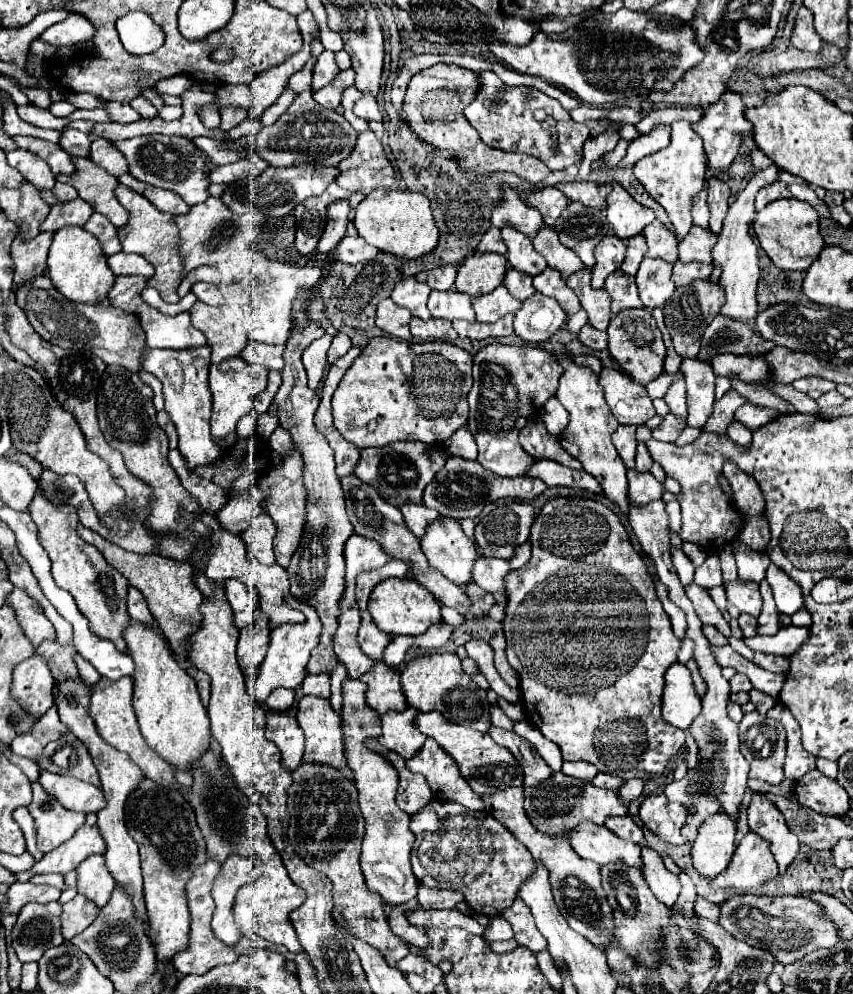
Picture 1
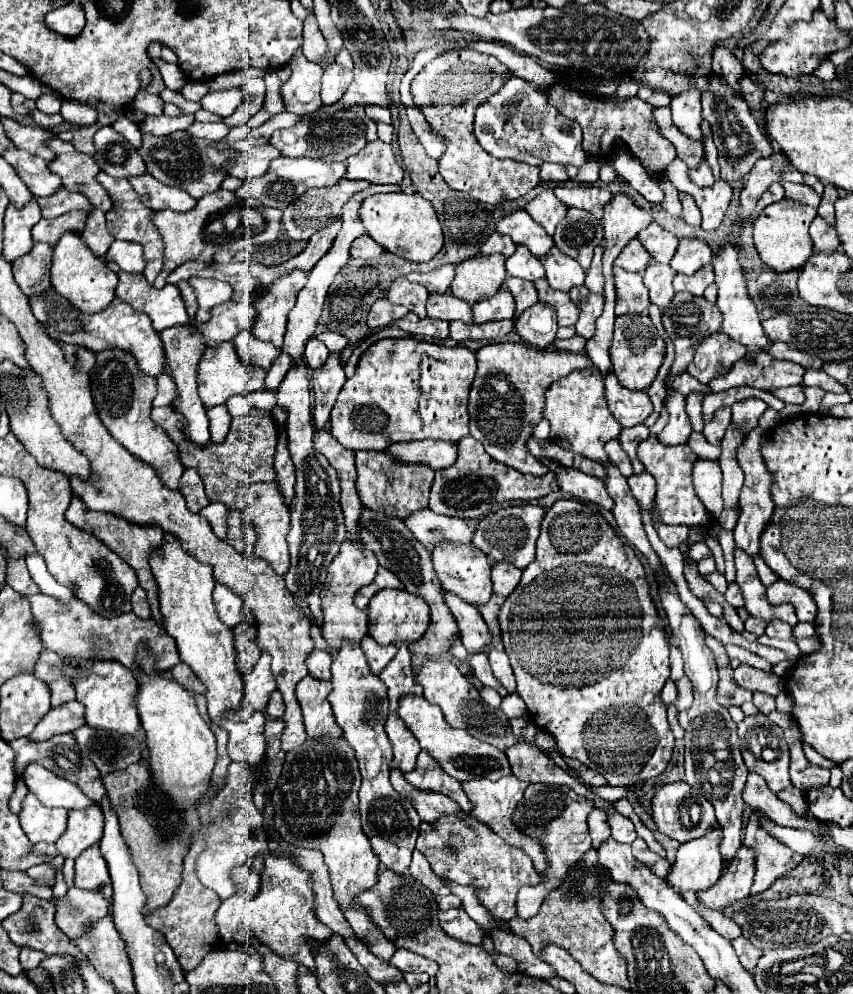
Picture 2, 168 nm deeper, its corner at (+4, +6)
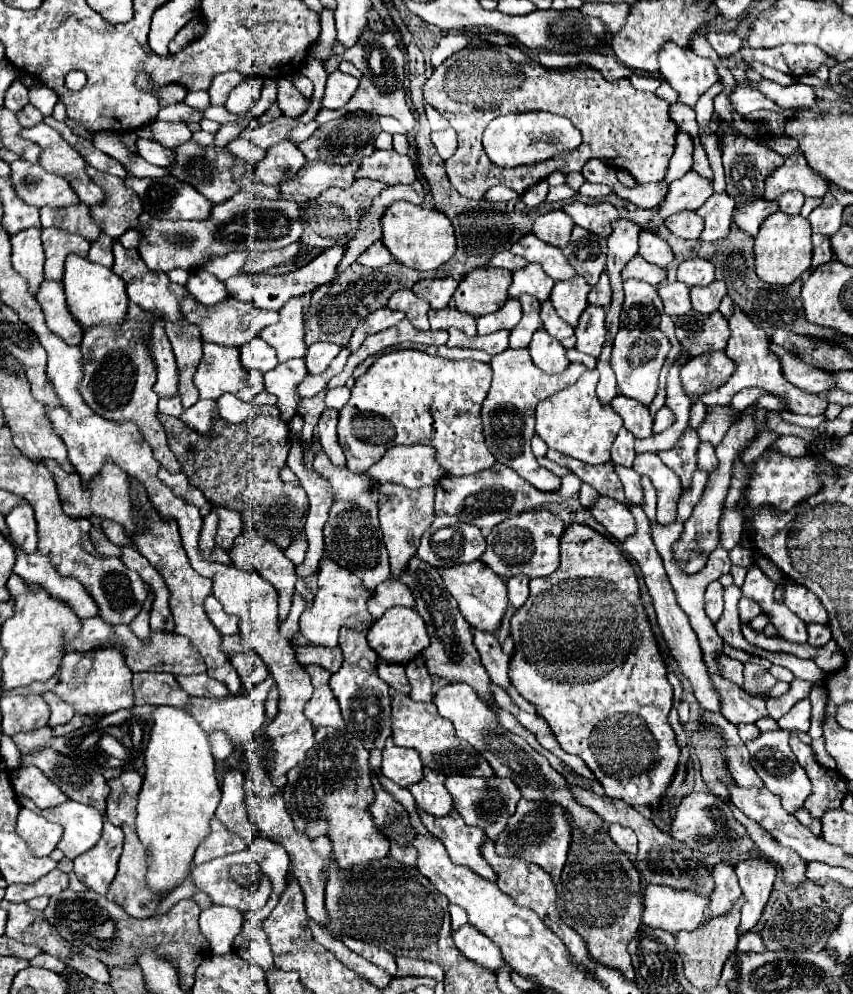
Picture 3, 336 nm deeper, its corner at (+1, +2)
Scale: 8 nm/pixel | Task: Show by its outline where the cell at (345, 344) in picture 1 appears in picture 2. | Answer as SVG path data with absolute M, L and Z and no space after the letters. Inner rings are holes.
M341 351L329 353L327 361L311 373L311 383L313 383L313 421L317 429L327 427L329 423L329 413L335 405L337 393L341 391L345 383L345 373L341 367Z

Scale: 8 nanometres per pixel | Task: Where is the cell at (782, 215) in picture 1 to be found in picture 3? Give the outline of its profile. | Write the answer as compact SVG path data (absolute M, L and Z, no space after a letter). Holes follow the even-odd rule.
M782 211L772 213L760 227L754 239L754 257L756 257L756 275L768 285L790 285L810 267L812 259L812 229L808 227L808 219L802 215L784 215Z

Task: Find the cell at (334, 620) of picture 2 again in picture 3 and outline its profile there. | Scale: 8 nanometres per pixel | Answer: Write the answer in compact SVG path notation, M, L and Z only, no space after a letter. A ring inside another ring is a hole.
M320 559L320 573L318 573L318 593L314 595L312 609L306 609L300 617L300 631L302 635L316 645L324 647L336 647L338 645L338 631L340 627L364 627L364 623L370 623L372 617L368 615L366 601L368 591L364 591L360 579L352 575L352 571L344 571L342 567L336 567L332 559Z

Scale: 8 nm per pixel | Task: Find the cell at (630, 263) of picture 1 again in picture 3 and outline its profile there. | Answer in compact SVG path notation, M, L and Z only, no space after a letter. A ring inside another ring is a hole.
M636 255L622 271L622 277L624 279L640 279L640 281L646 281L650 285L660 285L664 279L666 279L666 269L662 267L656 267L644 259L640 259L640 255Z

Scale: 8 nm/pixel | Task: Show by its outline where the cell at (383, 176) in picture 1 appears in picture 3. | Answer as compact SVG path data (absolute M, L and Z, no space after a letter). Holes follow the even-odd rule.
M394 149L392 151L376 151L370 157L362 159L362 165L356 171L356 177L376 179L386 185L412 183L416 179L416 167L410 157L400 155Z

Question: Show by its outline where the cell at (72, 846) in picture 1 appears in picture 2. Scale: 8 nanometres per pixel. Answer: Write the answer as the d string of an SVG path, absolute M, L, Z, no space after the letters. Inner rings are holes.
M89 805L81 811L69 811L69 823L63 837L55 843L57 853L69 859L77 859L87 847L99 843L103 837L101 807Z

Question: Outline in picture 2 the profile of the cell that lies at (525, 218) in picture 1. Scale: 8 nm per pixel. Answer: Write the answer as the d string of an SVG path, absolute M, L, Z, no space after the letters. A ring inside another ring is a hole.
M525 209L503 215L497 223L497 231L509 235L519 245L525 245L537 257L545 255L553 247L553 239L539 223L535 223L535 219Z

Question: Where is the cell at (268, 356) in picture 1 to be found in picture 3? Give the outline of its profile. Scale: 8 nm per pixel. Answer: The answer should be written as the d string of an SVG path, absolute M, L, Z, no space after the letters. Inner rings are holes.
M254 337L240 347L240 359L246 369L256 369L260 373L266 373L278 365L276 351L262 337Z

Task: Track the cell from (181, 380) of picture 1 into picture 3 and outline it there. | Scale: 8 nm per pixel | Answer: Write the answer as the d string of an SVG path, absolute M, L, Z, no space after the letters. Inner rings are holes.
M168 321L164 325L166 335L172 343L174 357L178 363L178 375L180 375L180 385L178 393L182 397L182 405L194 405L198 401L196 387L192 383L192 377L198 369L198 363L202 359L202 337L200 329L196 325L190 325L188 321Z

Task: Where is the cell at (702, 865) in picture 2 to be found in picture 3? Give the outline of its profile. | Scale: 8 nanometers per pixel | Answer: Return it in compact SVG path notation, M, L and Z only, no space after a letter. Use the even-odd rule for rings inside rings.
M646 885L644 889L644 913L642 913L642 925L652 929L668 931L670 935L678 935L680 931L694 931L704 923L704 909L708 905L708 899L700 895L692 895L690 891L672 891L672 887L652 887Z

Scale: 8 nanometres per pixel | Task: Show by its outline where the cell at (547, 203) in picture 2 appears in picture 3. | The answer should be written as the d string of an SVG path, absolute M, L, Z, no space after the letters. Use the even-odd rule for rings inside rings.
M562 209L558 211L550 211L546 215L540 215L536 221L534 221L534 227L532 227L532 233L542 239L544 243L550 243L558 249L564 249L570 241L570 233L572 233L572 219L568 215L564 215Z

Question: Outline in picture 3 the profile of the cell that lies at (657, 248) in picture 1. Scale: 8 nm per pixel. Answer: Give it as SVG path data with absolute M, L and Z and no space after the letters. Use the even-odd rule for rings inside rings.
M642 231L640 233L640 255L648 263L654 263L658 267L666 267L674 259L674 253L672 253L670 245L652 231Z

